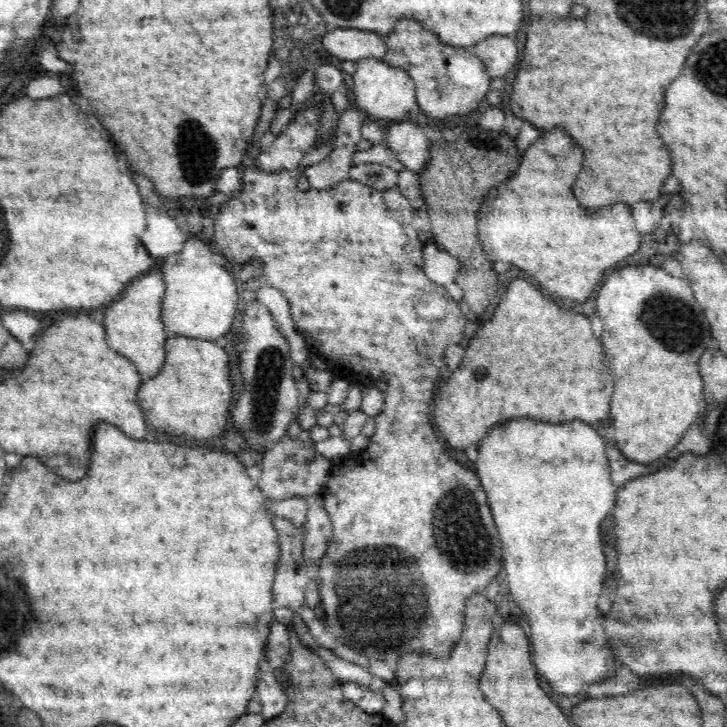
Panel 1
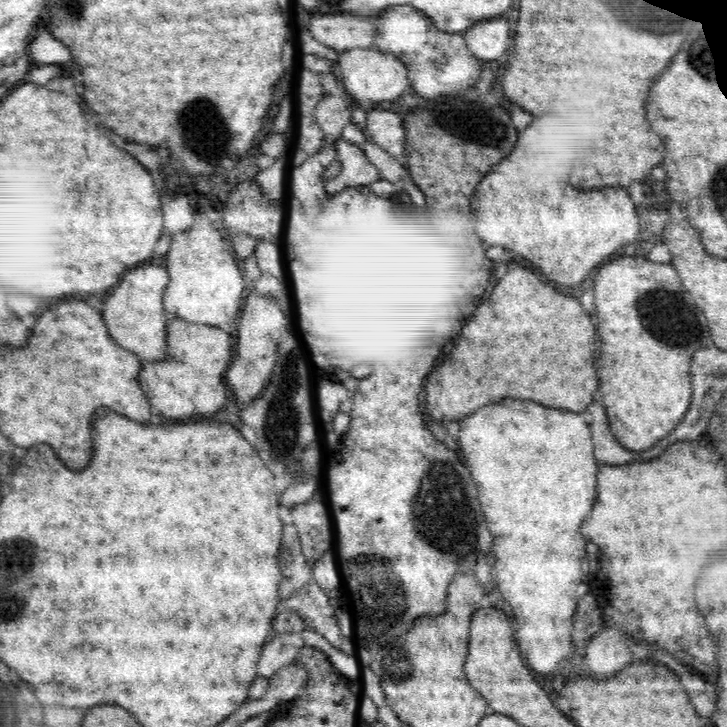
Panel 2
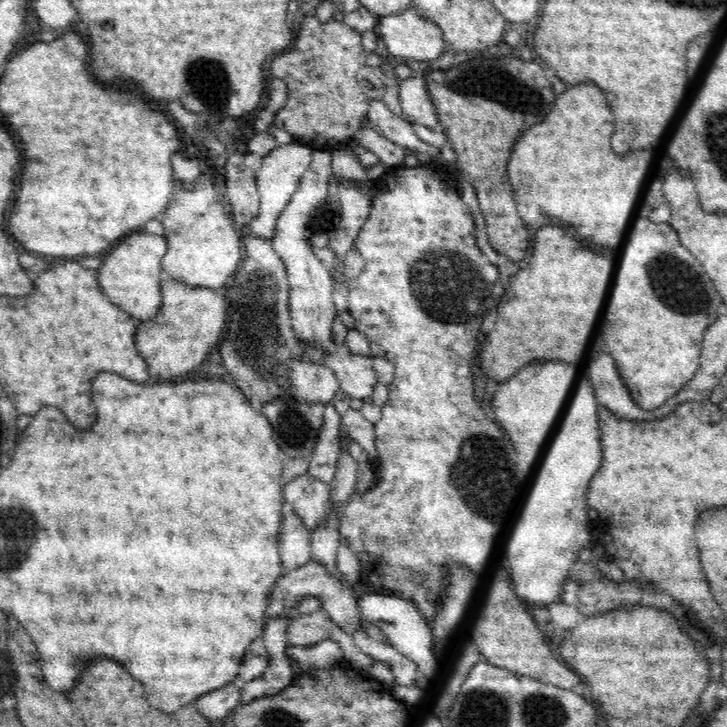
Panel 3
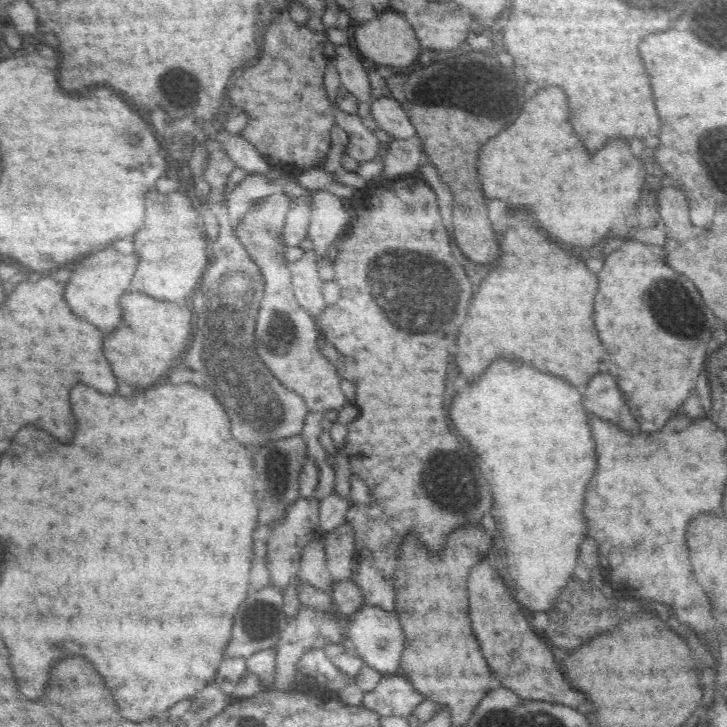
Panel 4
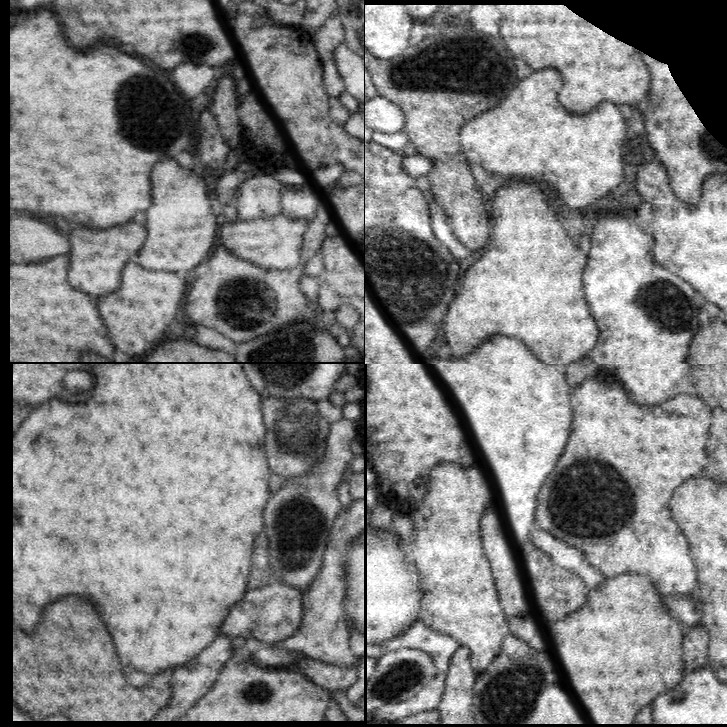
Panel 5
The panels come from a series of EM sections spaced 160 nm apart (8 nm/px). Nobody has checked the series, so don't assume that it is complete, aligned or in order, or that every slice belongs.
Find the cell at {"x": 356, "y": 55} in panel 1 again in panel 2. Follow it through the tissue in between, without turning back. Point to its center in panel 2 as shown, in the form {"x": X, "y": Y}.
{"x": 344, "y": 32}

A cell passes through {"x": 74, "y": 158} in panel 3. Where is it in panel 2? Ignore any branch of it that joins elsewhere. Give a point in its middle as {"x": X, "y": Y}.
{"x": 80, "y": 224}

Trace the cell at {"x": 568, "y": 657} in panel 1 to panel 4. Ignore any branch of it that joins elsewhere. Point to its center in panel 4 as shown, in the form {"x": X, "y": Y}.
{"x": 530, "y": 429}

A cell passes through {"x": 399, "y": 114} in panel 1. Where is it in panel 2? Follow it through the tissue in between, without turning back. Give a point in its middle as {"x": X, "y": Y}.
{"x": 372, "y": 77}

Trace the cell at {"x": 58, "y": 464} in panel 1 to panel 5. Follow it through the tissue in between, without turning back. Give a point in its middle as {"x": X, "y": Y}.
{"x": 33, "y": 328}

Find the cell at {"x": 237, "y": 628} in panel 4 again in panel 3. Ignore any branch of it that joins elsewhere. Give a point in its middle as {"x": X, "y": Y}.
{"x": 312, "y": 581}

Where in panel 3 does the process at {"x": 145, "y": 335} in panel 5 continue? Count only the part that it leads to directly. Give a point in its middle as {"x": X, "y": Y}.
{"x": 193, "y": 319}

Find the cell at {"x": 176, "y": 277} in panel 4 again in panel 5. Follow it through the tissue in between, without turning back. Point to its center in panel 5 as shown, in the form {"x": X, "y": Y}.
{"x": 182, "y": 229}

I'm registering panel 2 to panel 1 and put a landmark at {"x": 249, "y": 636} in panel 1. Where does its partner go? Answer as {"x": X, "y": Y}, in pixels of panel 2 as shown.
{"x": 260, "y": 635}

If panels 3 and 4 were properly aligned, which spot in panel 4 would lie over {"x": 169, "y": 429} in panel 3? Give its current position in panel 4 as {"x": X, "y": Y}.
{"x": 149, "y": 454}

